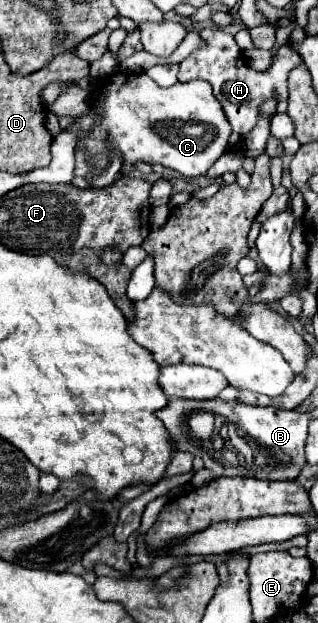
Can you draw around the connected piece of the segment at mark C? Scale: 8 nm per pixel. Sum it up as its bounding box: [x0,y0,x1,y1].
[65,73,231,177]

